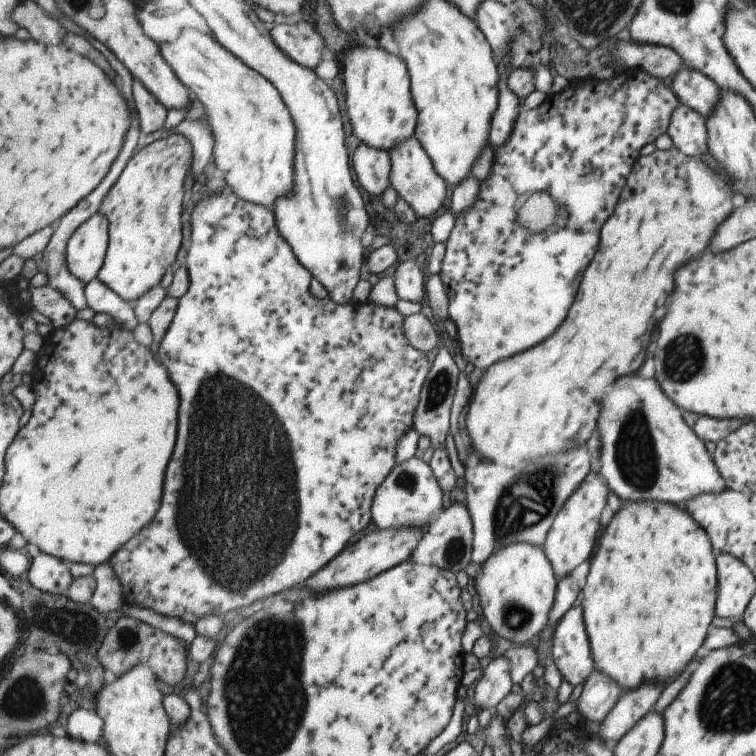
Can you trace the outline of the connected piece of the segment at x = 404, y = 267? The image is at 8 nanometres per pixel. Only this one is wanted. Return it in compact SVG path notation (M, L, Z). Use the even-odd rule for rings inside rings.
M409 260L399 264L394 272L395 290L399 300L420 302L426 294L426 278L424 266L417 260Z

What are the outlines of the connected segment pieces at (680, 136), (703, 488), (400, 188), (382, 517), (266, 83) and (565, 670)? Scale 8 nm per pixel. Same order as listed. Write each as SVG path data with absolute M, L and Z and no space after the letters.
M681 103L671 116L668 134L675 147L692 160L701 161L705 152L708 152L708 130L704 118L685 104Z
M625 376L625 378L621 378L621 382L617 382L617 386L613 388L613 392L607 396L605 408L601 412L599 422L601 424L598 425L597 429L602 444L600 452L600 475L606 481L609 489L613 494L618 496L621 502L625 502L625 500L661 500L661 502L669 502L669 504L682 506L689 500L693 500L695 496L699 496L699 494L719 494L719 492L727 489L724 478L721 478L719 472L716 472L716 464L711 460L711 456L705 454L703 442L695 436L693 428L690 428L687 422L685 422L684 414L681 414L679 407L669 399L669 396L664 392L657 380L645 380L645 378L639 378L639 376Z
M417 136L409 138L409 142L399 144L395 150L391 150L392 174L390 177L392 187L396 193L401 196L402 200L409 205L416 217L428 218L434 214L439 217L437 210L443 206L445 196L449 194L447 190L447 182L443 182L443 178L439 178L435 164L431 162L429 154L425 152L423 144L417 140Z
M415 456L409 462L396 464L387 480L377 489L372 506L372 522L381 530L401 530L403 526L419 526L421 530L426 530L444 510L443 502L443 490L437 475L433 474L429 463Z
M185 28L175 42L161 44L161 50L176 75L206 108L215 136L213 162L224 173L229 189L244 200L272 209L279 198L291 198L297 186L297 124L277 87L215 38L193 28Z
M582 605L572 607L559 622L552 643L552 656L562 679L573 684L573 688L587 684L596 671Z

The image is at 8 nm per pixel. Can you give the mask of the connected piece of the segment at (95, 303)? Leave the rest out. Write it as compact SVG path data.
M95 277L85 285L84 289L89 306L96 314L109 314L113 317L114 324L126 329L139 326L140 320L134 309L135 304L121 298L107 283Z

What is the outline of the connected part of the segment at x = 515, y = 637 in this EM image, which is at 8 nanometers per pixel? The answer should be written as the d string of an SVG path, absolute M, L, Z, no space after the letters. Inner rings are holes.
M517 542L499 548L493 558L483 564L474 586L489 631L505 645L528 645L535 636L540 638L549 624L559 581L544 547Z

